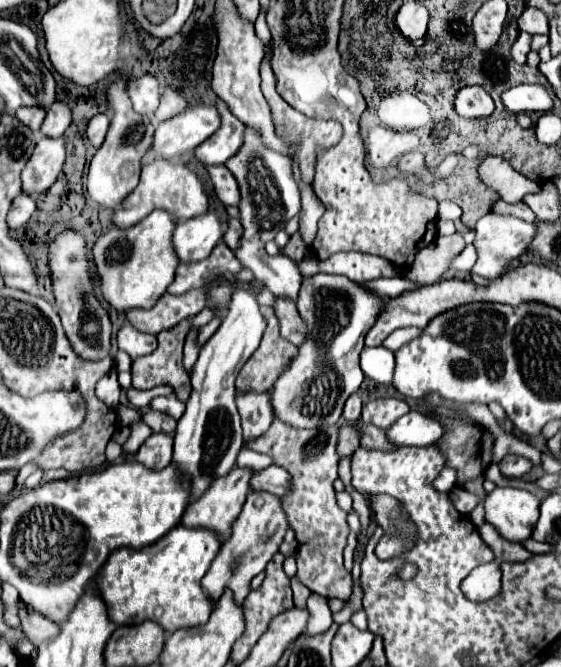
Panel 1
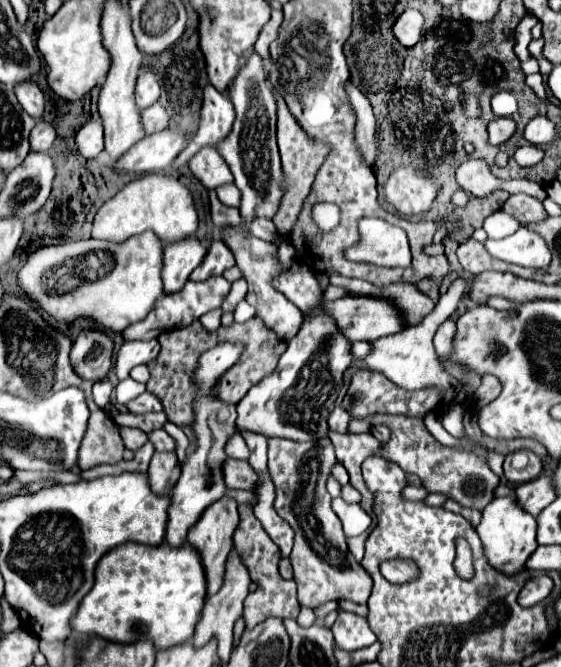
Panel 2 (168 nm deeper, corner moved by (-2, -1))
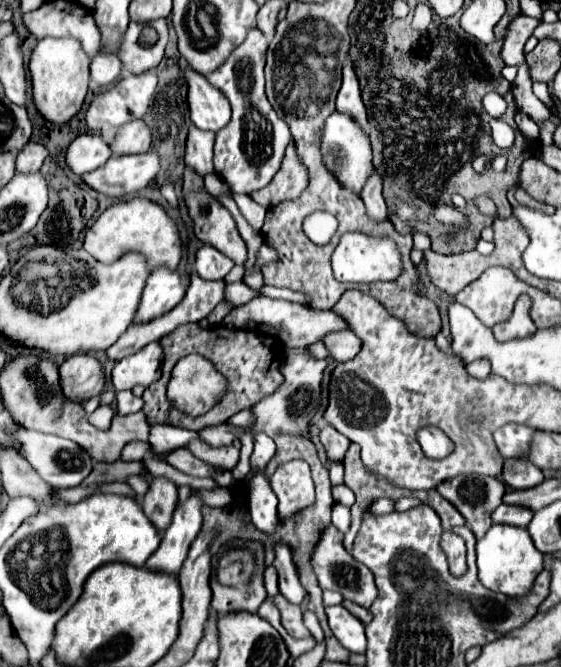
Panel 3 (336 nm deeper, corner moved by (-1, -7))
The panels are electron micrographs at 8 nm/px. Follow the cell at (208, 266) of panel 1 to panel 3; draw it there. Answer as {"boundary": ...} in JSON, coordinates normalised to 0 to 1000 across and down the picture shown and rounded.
{"boundary":[[[358,369],[351,378],[351,396],[348,405],[358,417],[365,420],[398,420],[401,411],[415,402],[415,393],[394,381],[390,375],[383,375],[380,369]]]}

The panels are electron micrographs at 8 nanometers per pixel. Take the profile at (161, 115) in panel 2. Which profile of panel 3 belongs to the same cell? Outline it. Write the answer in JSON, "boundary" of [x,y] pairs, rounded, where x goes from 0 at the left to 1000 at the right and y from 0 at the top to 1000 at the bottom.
{"boundary":[[[255,180],[230,183],[216,189],[198,213],[198,225],[205,234],[223,231],[255,231],[269,219],[269,195]]]}

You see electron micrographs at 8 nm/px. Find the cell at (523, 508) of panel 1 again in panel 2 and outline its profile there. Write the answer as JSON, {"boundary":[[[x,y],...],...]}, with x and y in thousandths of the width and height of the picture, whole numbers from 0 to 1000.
{"boundary":[[[898,744],[881,747],[863,765],[859,765],[859,783],[848,789],[848,798],[856,801],[856,810],[863,816],[870,843],[895,855],[898,861],[927,858],[941,840],[941,834],[959,822],[955,813],[955,777],[941,771],[920,750],[920,744]]]}

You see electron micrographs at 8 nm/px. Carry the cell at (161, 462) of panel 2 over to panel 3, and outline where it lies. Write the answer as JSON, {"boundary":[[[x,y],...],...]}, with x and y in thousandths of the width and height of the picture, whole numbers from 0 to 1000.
{"boundary":[[[273,717],[266,726],[266,738],[255,747],[258,774],[283,792],[283,801],[298,795],[305,786],[305,768],[316,756],[316,729],[298,717]]]}

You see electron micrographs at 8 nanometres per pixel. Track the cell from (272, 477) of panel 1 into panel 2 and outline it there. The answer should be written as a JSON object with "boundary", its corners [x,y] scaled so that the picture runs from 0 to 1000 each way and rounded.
{"boundary":[[[406,687],[399,696],[399,720],[403,720],[403,729],[414,735],[453,738],[453,732],[463,723],[463,714],[456,711],[456,705],[449,705],[449,699],[442,699],[442,693]]]}

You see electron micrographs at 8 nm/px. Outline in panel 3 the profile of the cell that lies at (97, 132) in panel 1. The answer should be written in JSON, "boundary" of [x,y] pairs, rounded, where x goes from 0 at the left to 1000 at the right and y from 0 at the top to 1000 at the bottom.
{"boundary":[[[144,201],[119,222],[119,249],[130,255],[130,261],[144,264],[184,249],[198,237],[198,231],[201,228],[180,207],[180,201]]]}

